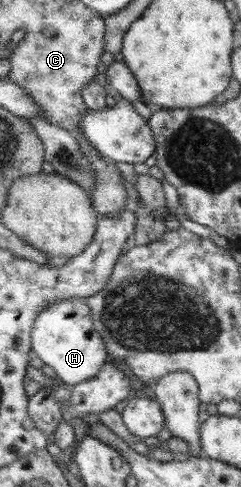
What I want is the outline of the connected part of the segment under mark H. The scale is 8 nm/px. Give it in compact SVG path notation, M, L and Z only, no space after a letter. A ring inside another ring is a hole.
M65 297L54 305L47 305L38 316L33 330L33 351L43 361L55 379L71 386L84 383L97 375L98 370L104 365L104 346L102 339L98 336L97 329L94 329L93 315L90 306L85 302L84 297Z

